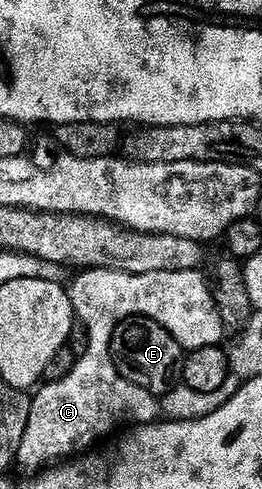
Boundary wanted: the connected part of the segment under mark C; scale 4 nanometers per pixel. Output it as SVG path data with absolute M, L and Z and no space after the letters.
M82 270L75 275L76 279L73 280L72 286L67 287L67 291L72 306L80 306L80 312L75 317L84 314L84 318L88 318L86 328L89 329L89 348L87 353L79 358L70 376L43 387L44 402L38 396L32 398L30 420L26 420L26 436L22 436L22 444L16 453L16 462L19 465L24 465L28 470L40 470L59 458L72 460L91 451L95 447L92 445L95 444L96 438L114 433L119 426L129 425L130 428L136 428L153 425L159 419L157 416L161 415L162 406L157 397L149 390L126 381L116 369L116 362L112 359L112 337L116 326L120 322L128 321L124 317L126 314L129 318L149 318L162 324L162 328L166 328L166 332L170 332L170 336L174 336L180 346L188 342L184 348L188 352L206 348L204 342L211 342L213 346L221 345L225 341L223 338L226 337L226 331L218 316L218 308L212 299L205 275L196 278L199 273L200 270L150 272L152 278L144 278L141 274L123 274L117 270Z

